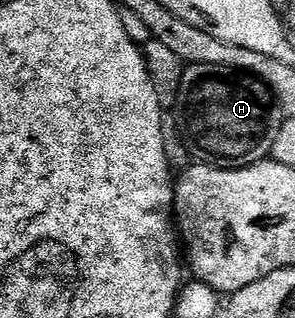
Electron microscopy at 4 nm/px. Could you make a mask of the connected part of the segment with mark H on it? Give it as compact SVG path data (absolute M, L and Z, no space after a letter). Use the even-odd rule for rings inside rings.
M190 65L186 68L183 83L179 87L175 116L178 117L176 120L179 122L181 140L185 142L194 162L216 165L218 169L242 169L266 160L272 154L277 134L273 109L275 113L273 94L256 77L214 65Z

